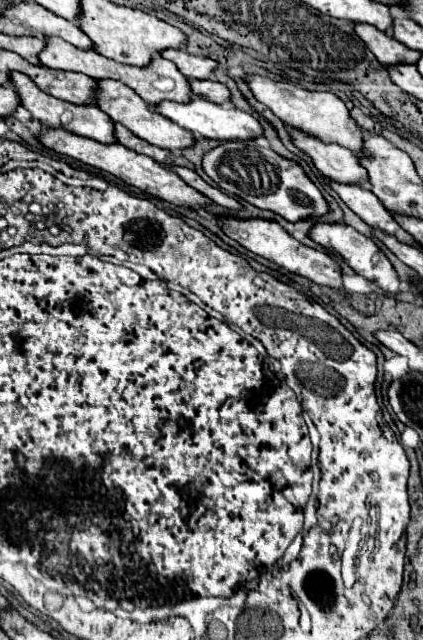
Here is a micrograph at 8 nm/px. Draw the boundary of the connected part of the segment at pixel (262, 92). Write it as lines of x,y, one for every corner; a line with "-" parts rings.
246,75
248,87
252,89
254,97
270,107
274,115
278,115
286,125
294,125
294,129
302,129
302,133
310,133
312,137
318,137
320,141
326,143
336,143
346,149
350,149
356,155
364,153
364,137
360,125
350,117
346,105
334,95
334,93
316,93
316,91
306,91
288,83
280,83
268,77
258,77
258,75

